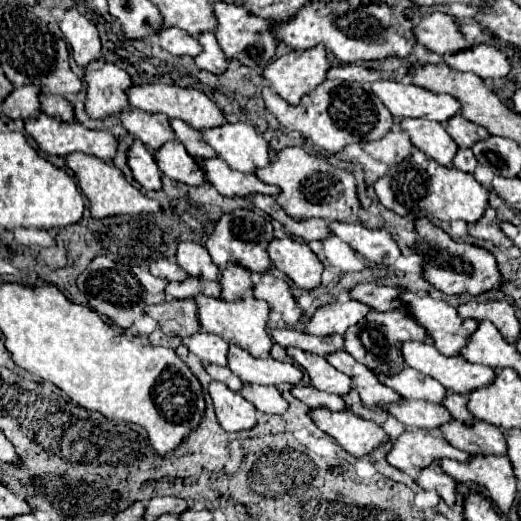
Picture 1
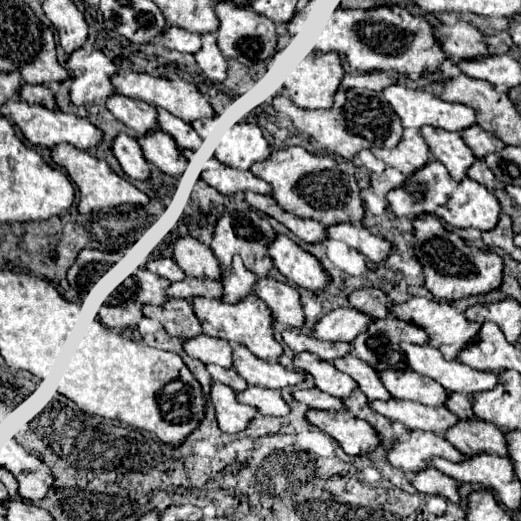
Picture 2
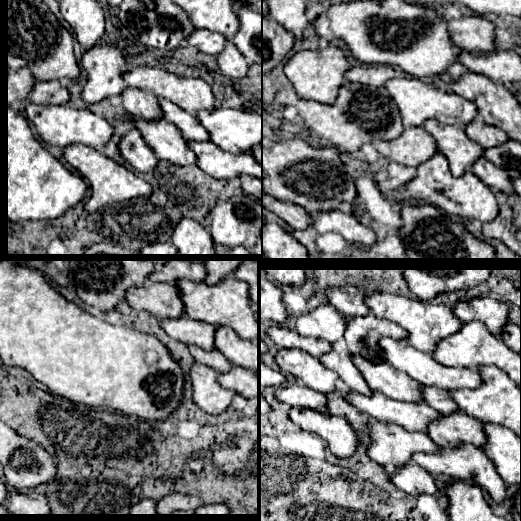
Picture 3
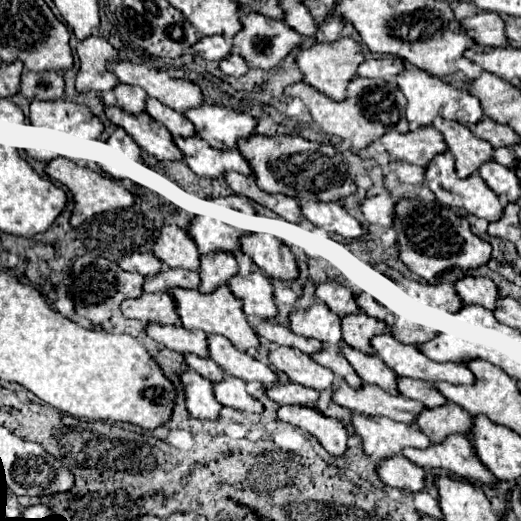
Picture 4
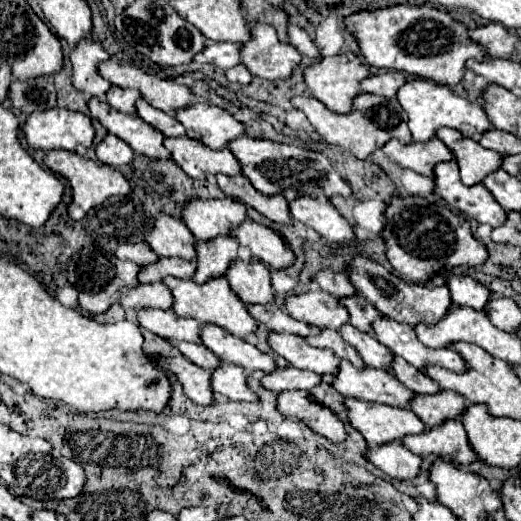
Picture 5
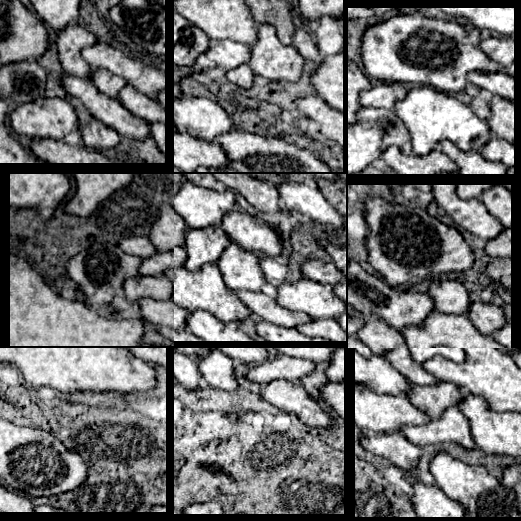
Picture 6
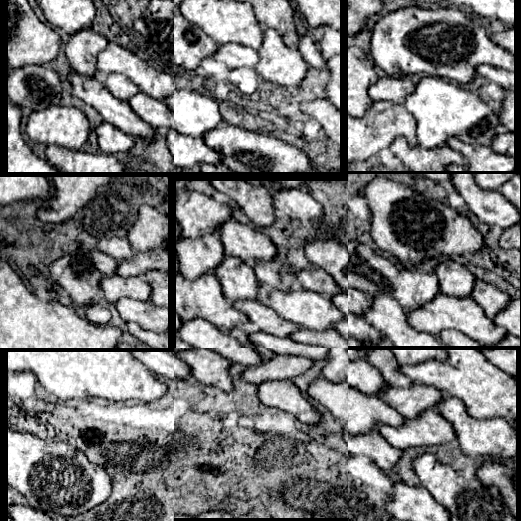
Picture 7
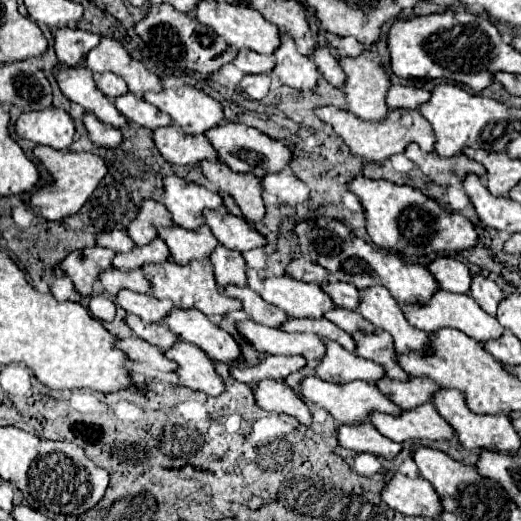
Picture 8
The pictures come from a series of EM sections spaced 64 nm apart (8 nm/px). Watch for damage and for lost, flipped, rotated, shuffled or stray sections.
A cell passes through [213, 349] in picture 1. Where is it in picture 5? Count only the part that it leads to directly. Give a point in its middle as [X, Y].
[166, 324]

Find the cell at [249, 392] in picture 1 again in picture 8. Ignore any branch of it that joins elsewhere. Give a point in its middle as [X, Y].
[197, 371]

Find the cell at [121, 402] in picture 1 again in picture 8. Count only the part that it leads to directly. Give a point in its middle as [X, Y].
[7, 322]

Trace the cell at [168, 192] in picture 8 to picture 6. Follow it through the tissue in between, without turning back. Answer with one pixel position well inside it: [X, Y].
[201, 209]

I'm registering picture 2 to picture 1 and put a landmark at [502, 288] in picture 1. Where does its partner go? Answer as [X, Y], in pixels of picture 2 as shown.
[510, 295]

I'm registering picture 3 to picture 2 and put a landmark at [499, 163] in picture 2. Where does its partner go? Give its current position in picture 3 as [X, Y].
[493, 153]

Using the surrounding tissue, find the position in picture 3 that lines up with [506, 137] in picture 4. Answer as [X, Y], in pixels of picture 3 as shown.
[505, 140]

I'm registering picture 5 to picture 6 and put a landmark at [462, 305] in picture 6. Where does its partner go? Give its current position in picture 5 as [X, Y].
[473, 294]

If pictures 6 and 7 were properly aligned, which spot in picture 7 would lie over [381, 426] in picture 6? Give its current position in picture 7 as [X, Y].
[369, 433]

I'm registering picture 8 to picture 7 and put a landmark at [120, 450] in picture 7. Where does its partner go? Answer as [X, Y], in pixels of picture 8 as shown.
[112, 446]

